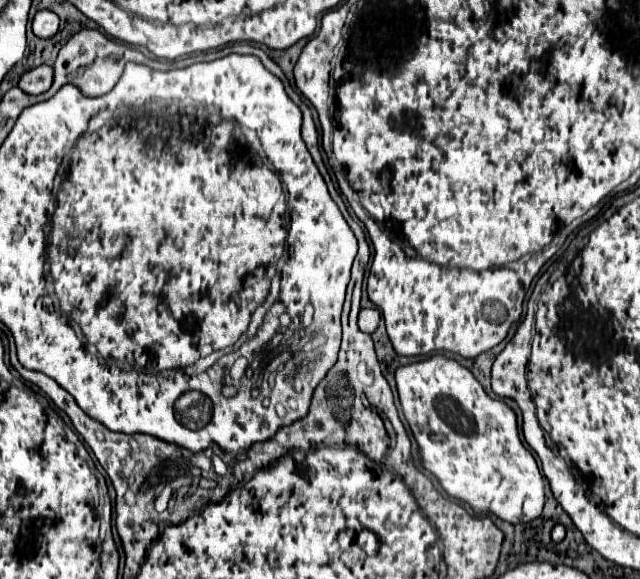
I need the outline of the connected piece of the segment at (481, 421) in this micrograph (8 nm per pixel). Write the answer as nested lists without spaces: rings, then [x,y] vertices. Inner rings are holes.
[[[433,355],[425,361],[399,367],[395,379],[403,415],[413,431],[415,441],[419,443],[423,467],[439,479],[441,487],[451,497],[469,503],[475,513],[495,513],[513,525],[529,523],[541,515],[545,503],[545,479],[533,455],[519,439],[517,417],[509,405],[491,399],[469,369],[443,355]]]

